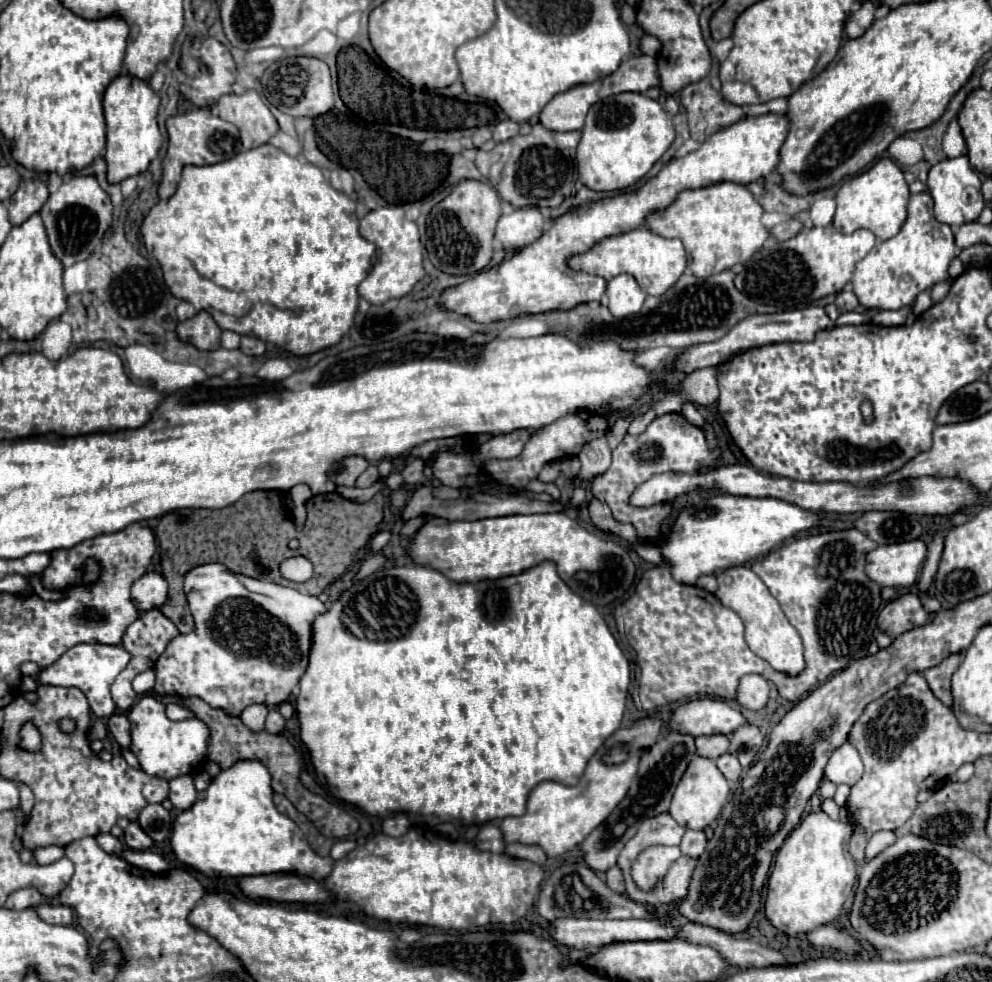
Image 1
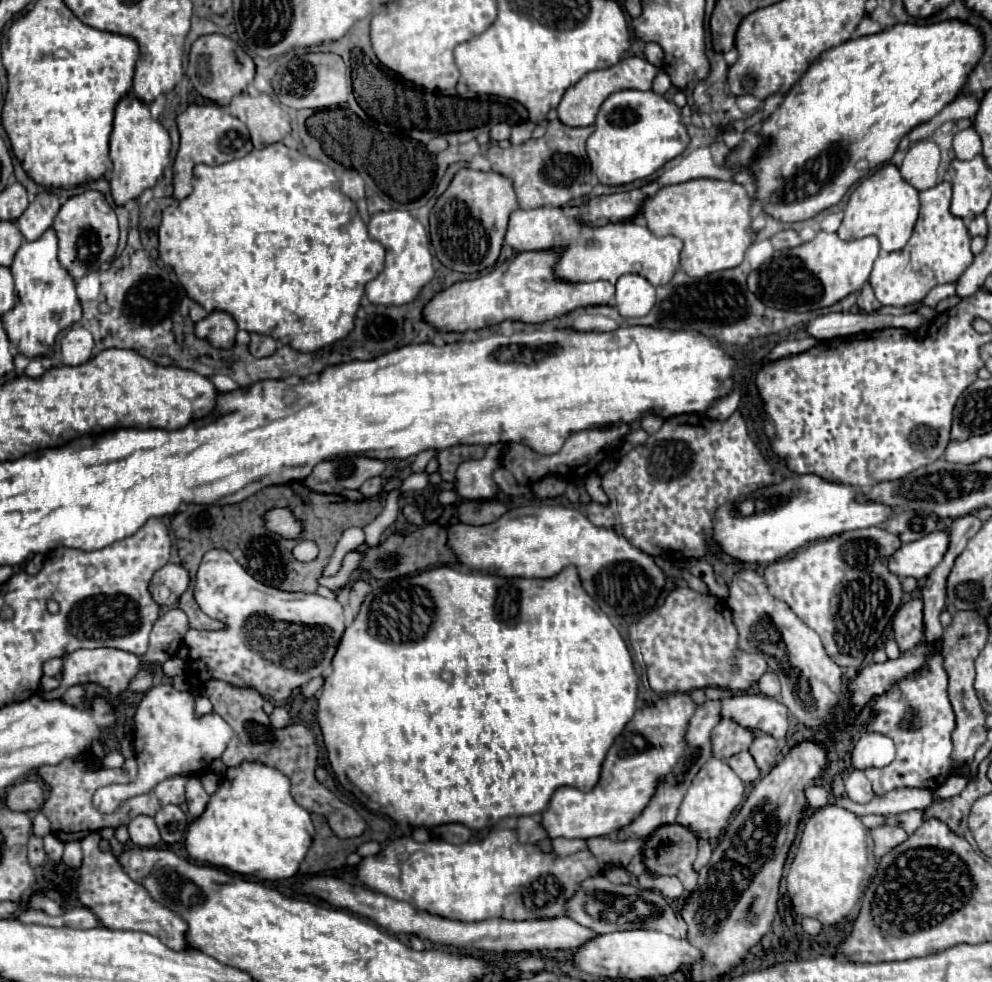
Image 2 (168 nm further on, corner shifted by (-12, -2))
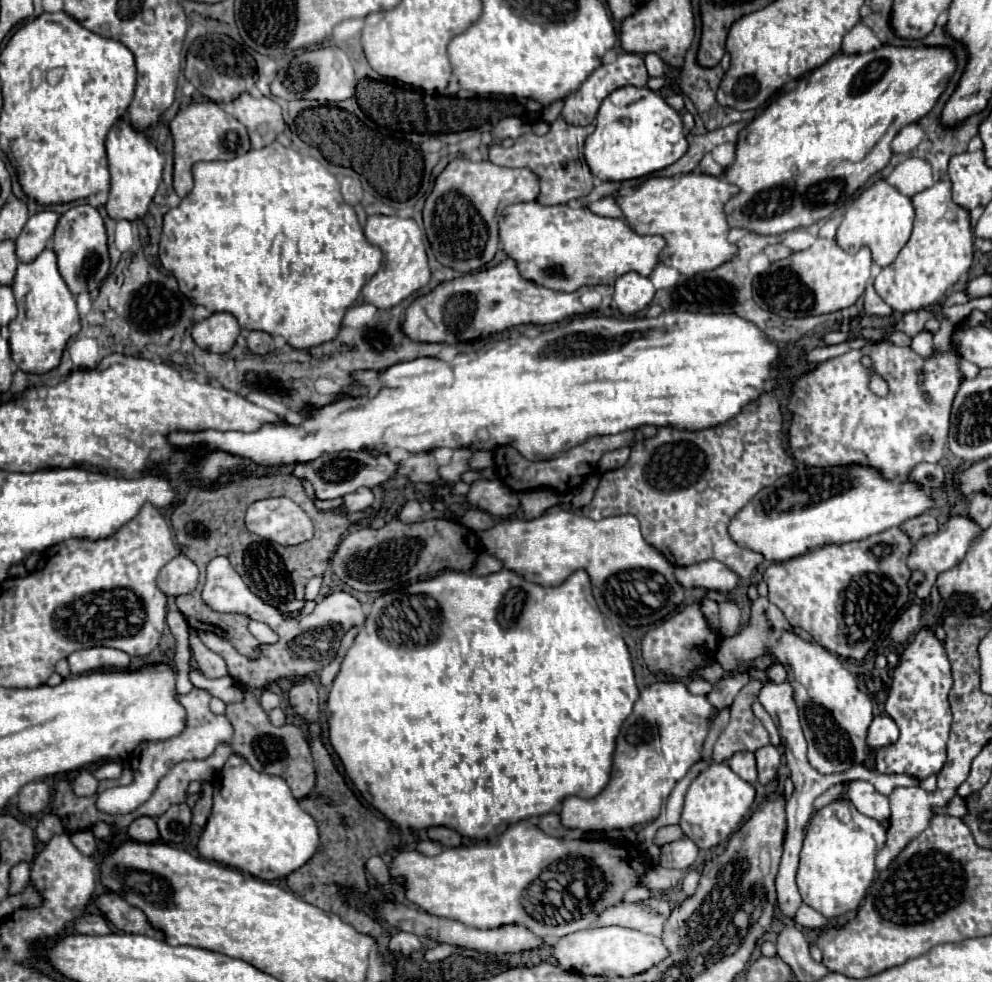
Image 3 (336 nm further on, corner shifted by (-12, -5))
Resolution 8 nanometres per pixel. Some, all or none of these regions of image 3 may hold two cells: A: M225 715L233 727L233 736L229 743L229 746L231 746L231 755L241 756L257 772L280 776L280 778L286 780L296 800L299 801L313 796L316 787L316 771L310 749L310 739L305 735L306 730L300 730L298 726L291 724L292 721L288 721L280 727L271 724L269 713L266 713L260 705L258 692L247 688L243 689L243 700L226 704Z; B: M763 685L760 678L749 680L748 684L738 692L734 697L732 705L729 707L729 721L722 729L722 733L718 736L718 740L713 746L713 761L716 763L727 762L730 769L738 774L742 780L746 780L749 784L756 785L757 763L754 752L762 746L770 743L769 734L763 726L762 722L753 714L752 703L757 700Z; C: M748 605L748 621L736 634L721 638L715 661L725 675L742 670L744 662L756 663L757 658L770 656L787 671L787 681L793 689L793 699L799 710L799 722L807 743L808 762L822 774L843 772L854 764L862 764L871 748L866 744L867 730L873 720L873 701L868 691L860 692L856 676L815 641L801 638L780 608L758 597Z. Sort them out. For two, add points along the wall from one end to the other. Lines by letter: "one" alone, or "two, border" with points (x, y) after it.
A: one
B: two, border (753, 753), (747, 750), (737, 751), (726, 761)
C: one

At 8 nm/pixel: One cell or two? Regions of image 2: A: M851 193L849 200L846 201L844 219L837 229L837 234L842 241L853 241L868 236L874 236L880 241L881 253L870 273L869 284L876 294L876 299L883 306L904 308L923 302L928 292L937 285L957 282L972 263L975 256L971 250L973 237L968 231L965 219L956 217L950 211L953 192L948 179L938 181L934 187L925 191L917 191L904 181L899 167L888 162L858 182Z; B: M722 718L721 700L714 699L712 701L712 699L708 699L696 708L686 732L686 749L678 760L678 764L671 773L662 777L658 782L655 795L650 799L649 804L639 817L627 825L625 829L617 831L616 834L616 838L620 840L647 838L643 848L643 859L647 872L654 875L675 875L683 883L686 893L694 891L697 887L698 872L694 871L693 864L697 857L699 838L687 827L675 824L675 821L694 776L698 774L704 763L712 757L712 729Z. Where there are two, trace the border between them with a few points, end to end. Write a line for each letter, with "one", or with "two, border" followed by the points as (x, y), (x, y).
A: two, border (919, 191), (919, 211), (909, 239), (898, 250), (881, 252)
B: two, border (674, 824), (659, 826), (648, 838)

